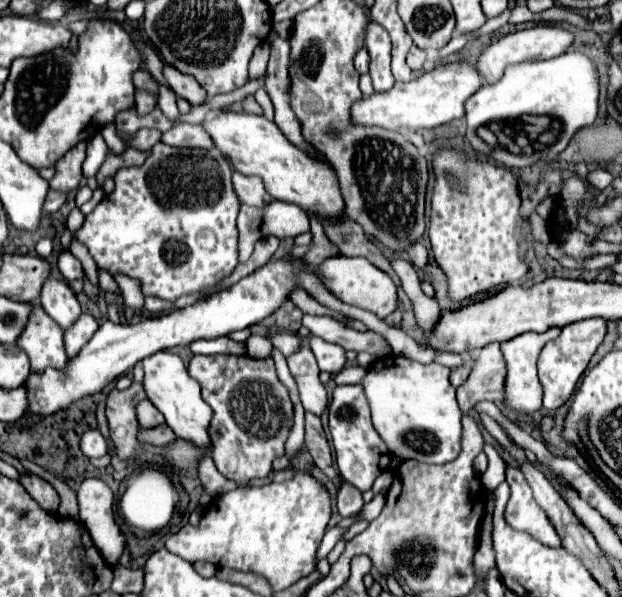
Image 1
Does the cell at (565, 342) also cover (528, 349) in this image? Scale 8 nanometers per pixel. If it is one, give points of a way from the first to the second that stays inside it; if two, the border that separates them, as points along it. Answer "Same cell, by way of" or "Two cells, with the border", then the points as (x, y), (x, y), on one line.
Two cells, with the border (543, 411), (543, 391), (537, 368), (538, 357), (545, 344), (559, 336), (560, 329)

